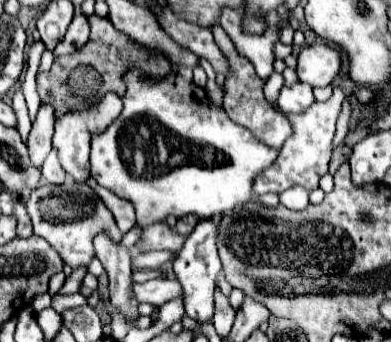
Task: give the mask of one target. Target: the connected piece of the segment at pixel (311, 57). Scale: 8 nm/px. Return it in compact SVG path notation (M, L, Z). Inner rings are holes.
M324 43L308 45L298 55L298 77L312 87L326 87L342 67L342 51Z

